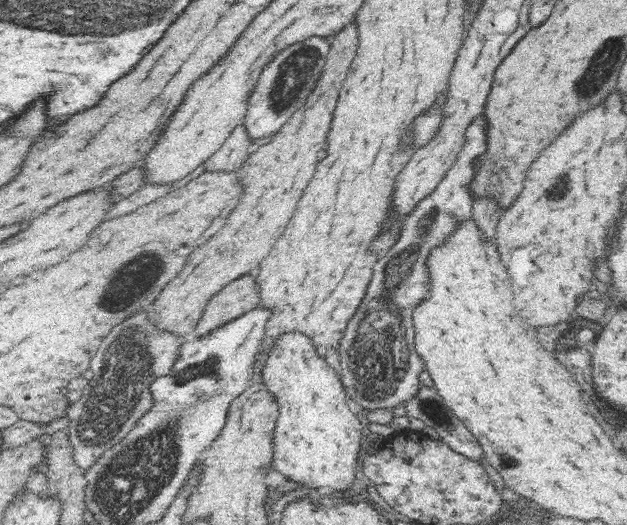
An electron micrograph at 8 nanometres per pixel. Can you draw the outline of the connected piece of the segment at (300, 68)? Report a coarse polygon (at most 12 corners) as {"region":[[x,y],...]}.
{"region":[[323,37],[263,67],[241,121],[248,143],[273,137],[307,103],[329,49]]}

